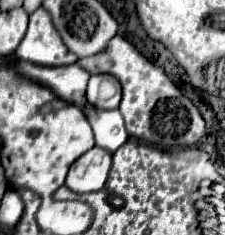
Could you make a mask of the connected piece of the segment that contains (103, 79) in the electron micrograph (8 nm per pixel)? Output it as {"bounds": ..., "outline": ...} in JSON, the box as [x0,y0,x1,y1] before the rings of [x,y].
{"bounds":[87,74,121,108],"outline":[[[95,74],[89,80],[87,102],[95,108],[117,108],[121,102],[121,84],[111,74]]]}

